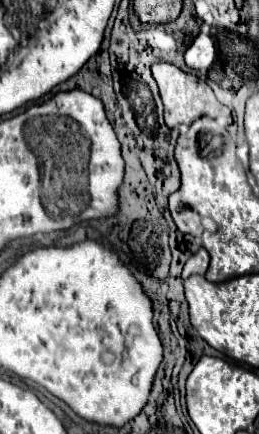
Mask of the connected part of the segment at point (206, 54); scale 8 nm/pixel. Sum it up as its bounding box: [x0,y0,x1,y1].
[185,33,215,71]

